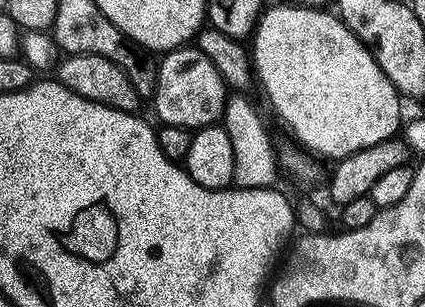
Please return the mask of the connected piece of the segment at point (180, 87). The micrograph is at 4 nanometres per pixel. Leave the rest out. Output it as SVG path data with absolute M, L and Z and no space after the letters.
M185 45L163 52L156 69L156 115L163 125L178 125L189 129L211 127L224 118L230 88L222 73L214 69L214 61L206 57L195 45Z

